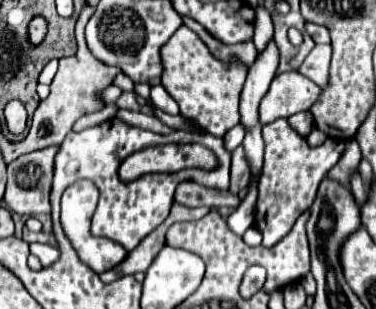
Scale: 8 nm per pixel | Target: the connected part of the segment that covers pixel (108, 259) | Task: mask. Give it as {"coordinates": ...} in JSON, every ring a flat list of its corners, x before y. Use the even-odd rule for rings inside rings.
{"coordinates":[[78,180,78,182,74,182,70,188,66,188,66,192,64,192,64,196,62,196,60,222,62,222,62,228,64,228,66,238,70,240,72,248,76,250,78,258,80,258,88,268,92,268,96,274,102,274,102,272,112,270,114,266,118,266,118,264,126,258,128,252,126,252,120,244,114,244,112,240,96,238,96,236,90,234,90,218,92,218,92,214,94,214,96,202,98,202,98,190,96,190,96,186,94,186,90,180]]}

